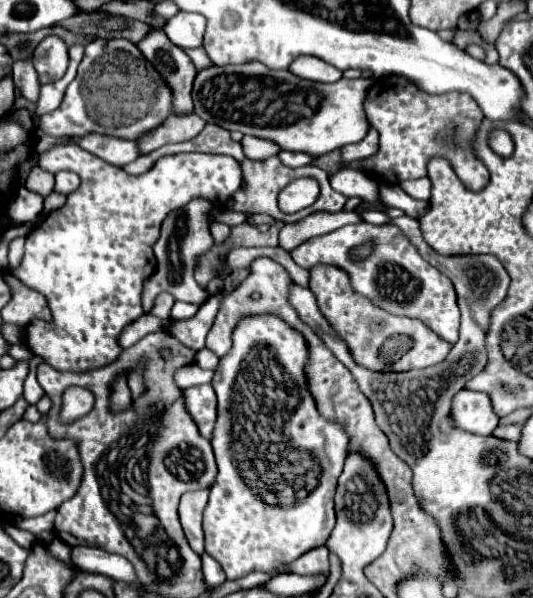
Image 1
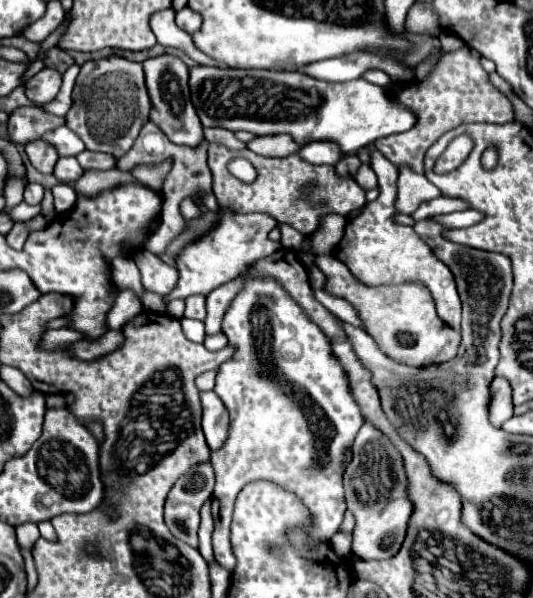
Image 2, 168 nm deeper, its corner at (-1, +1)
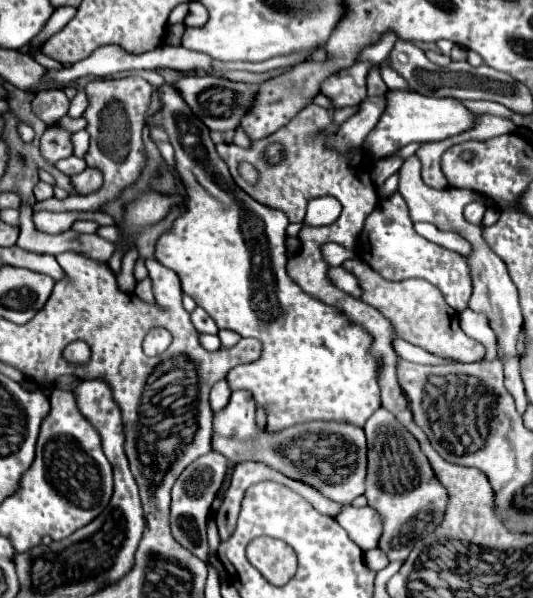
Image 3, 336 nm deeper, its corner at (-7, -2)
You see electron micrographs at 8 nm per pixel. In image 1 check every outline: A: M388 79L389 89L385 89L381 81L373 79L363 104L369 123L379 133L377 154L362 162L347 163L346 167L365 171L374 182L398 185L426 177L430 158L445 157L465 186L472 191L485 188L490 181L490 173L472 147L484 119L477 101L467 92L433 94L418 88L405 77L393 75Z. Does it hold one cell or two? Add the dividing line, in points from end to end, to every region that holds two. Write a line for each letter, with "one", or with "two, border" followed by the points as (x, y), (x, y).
A: one

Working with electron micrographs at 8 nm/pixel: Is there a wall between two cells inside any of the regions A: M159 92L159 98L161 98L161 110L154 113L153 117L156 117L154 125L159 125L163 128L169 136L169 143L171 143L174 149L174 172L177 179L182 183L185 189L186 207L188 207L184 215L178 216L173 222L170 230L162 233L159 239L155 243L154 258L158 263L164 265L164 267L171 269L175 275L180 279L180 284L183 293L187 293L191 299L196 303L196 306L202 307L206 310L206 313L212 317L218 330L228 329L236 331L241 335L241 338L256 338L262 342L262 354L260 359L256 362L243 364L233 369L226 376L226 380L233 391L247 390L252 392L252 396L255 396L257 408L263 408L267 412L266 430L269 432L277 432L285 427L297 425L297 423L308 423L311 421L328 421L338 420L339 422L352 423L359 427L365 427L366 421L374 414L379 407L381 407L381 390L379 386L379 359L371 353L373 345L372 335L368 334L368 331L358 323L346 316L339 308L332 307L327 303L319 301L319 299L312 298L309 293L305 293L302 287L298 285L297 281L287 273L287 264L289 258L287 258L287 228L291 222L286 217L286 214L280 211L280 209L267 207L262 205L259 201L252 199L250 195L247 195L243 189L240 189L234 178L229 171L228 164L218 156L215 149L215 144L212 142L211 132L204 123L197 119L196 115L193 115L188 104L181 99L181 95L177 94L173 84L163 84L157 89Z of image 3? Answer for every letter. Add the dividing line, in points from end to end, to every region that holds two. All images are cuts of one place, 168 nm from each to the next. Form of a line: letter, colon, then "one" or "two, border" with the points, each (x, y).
A: one

